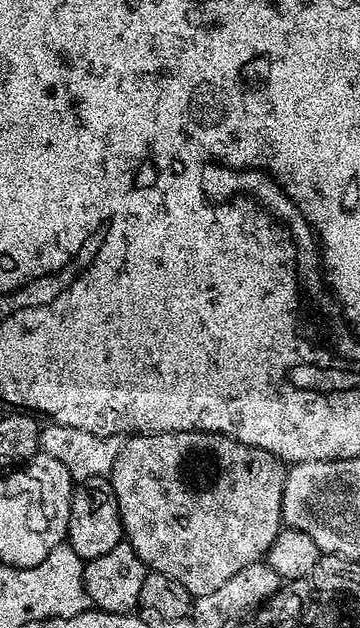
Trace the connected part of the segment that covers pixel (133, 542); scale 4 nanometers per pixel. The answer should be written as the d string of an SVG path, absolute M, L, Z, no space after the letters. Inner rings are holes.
M148 432L145 434L135 434L129 438L123 439L122 449L116 458L116 462L112 466L108 479L112 482L112 490L116 490L116 502L120 506L120 518L122 519L122 531L124 533L125 543L132 546L132 550L136 550L139 558L146 563L147 569L160 574L168 574L168 578L176 578L176 582L180 582L180 586L184 586L184 590L190 592L191 597L206 596L213 597L216 590L220 590L220 586L224 586L224 582L228 582L228 578L232 578L232 574L237 574L239 570L244 570L244 566L252 566L259 563L265 557L266 551L272 546L272 542L276 538L276 534L282 531L284 525L282 523L282 503L284 502L284 484L286 482L287 465L278 457L273 456L268 450L260 450L256 446L248 446L244 442L240 442L236 438L228 438L219 432Z

